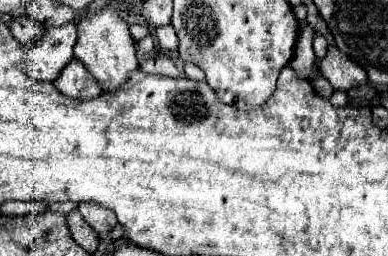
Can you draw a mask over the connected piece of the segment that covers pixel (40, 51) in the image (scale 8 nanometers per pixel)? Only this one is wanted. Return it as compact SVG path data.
M77 23L47 27L43 37L27 49L27 73L37 81L55 81L61 69L73 59Z

